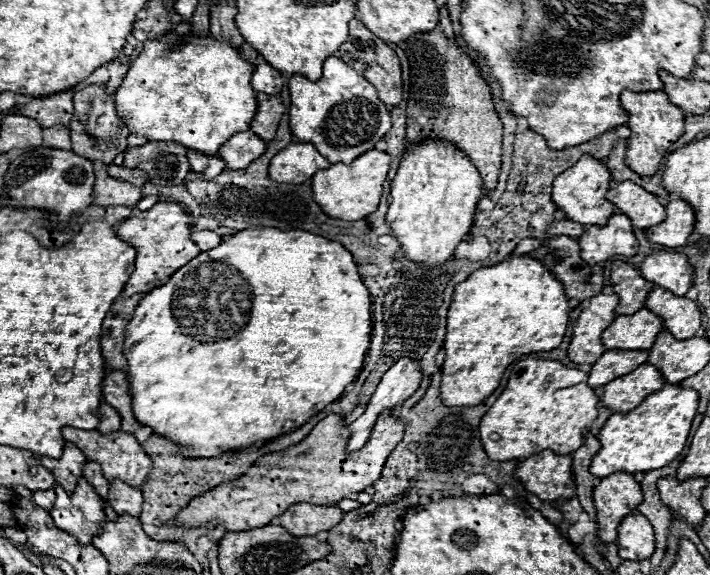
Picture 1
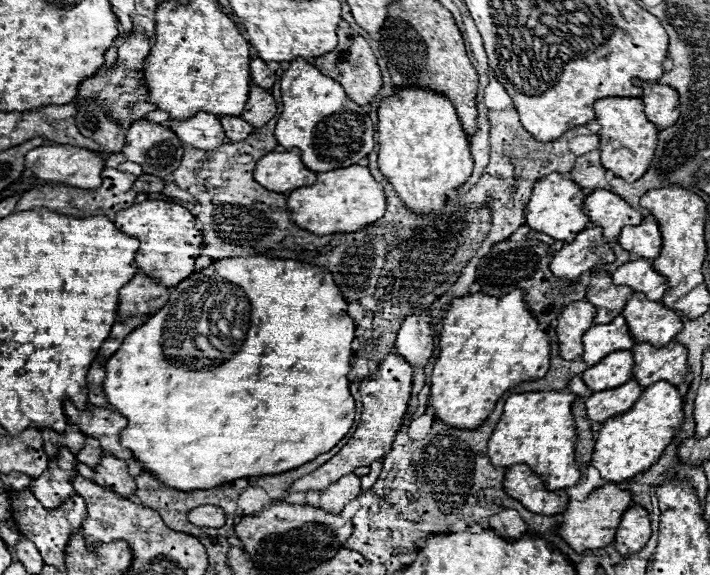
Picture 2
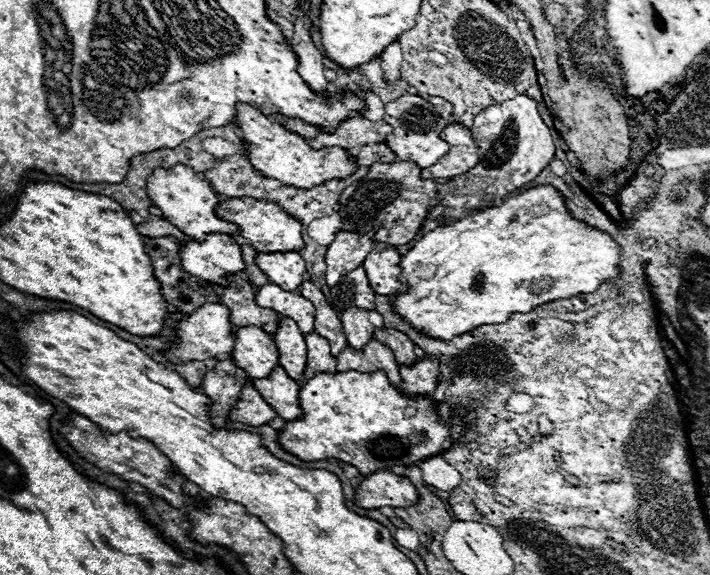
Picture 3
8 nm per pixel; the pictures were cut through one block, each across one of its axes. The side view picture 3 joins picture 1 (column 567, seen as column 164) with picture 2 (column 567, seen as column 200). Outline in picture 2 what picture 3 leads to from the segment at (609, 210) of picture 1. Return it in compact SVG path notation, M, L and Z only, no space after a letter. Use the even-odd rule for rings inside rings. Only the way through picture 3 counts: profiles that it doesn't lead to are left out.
M552 172L544 178L540 178L534 186L534 192L530 196L530 202L526 206L526 226L530 230L536 230L536 232L542 232L554 240L572 240L582 228L586 228L590 222L588 218L584 218L582 210L580 210L580 204L584 202L584 194L582 190L568 178L564 178L562 174L558 172Z

